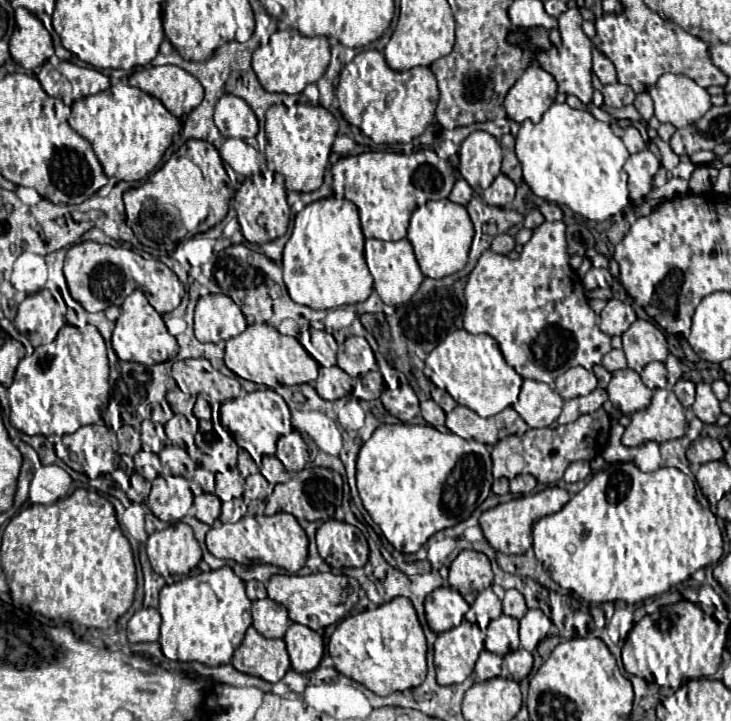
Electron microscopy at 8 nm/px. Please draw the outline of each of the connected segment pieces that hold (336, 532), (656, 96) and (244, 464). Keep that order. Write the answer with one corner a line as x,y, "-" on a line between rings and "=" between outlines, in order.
328,520
316,532
320,556
332,568
360,568
368,562
368,542
364,534
346,522
=
662,74
648,94
654,100
656,118
660,122
670,122
676,128
700,120
712,106
708,92
682,74
=
240,450
240,454
238,454
237,469
244,478
259,472
259,467
256,462
250,458
250,454
248,454
246,450

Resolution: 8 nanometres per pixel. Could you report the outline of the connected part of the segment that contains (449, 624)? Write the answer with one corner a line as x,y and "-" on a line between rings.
444,584
440,588
436,588
436,592
432,592
426,598
426,620
428,626
440,634
446,632
454,626
458,626
464,618
464,614
468,612
468,602
462,598
462,594
458,590
454,590
452,586

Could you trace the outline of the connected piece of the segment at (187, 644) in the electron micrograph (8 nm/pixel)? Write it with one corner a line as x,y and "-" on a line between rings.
224,566
220,570
212,572
200,572
196,576
190,576
186,580
180,580
176,584
164,586
160,590
160,616
162,616
162,628
160,628
160,646
166,658
174,658
180,662
202,662
206,666
222,666
232,660
234,650
244,640
244,632
252,624
250,614
250,598
246,596
244,582
232,572
230,566

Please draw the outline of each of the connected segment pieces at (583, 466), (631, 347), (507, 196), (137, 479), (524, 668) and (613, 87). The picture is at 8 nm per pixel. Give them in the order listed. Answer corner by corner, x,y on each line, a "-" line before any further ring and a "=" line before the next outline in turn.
572,462
566,468
564,480
566,482
578,482
578,480
584,480
588,474
590,474
590,464
588,462
=
636,320
622,334
622,344
624,344
628,368
636,372
642,372
642,368
654,360
664,362
668,356
666,336
656,324
648,320
=
500,174
500,176
492,182
492,186
484,190
482,200
484,200
484,204
504,208
506,204
510,204
510,202
514,200
514,194
516,194
514,182
512,182
508,176
=
134,472
130,476
130,488
126,492
128,499
132,502
144,502
150,491
151,491
151,482
142,478
142,476
=
518,648
518,650
510,652
508,656
504,656
504,664
506,664
506,670
508,670
510,678
520,682
532,670
532,654
524,648
=
620,82
606,84
602,88
602,94
604,94
606,108
624,108
624,106
632,104
634,102
634,96
636,96
630,86
624,86

